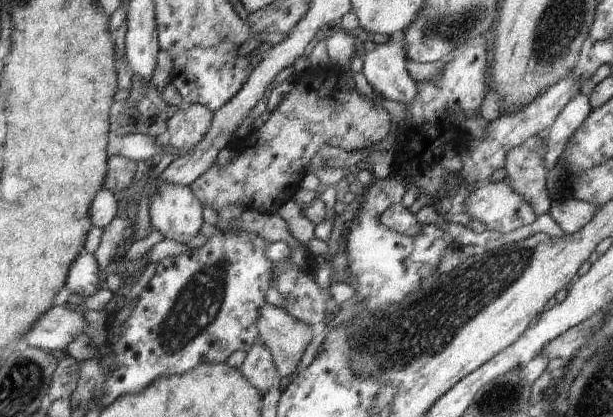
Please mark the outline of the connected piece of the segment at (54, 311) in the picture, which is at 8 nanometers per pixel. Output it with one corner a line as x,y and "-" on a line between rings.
53,304
21,338
30,347
61,356
70,341
84,333
84,326
82,313

